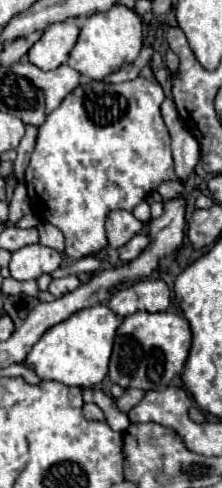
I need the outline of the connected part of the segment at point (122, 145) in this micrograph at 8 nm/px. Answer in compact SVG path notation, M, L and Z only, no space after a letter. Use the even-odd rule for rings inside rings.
M136 77L124 83L106 83L82 79L80 85L68 93L60 107L54 109L38 129L36 147L32 151L26 173L26 189L34 215L40 221L50 221L66 237L66 255L82 259L108 247L104 219L114 209L132 211L164 181L178 181L174 173L170 135L160 119L160 103L164 91L156 79Z

